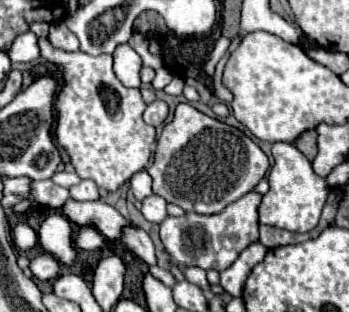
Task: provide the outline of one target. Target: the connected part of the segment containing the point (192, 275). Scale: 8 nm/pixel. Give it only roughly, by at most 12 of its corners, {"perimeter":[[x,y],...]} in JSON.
{"perimeter":[[183,267],[183,275],[189,283],[209,289],[203,269]]}

